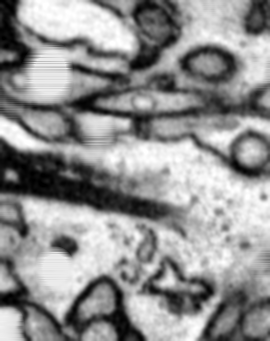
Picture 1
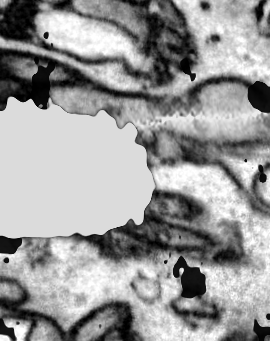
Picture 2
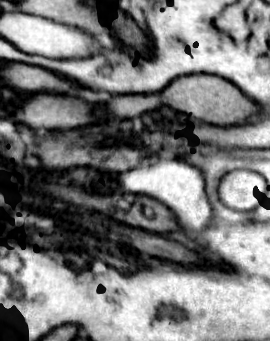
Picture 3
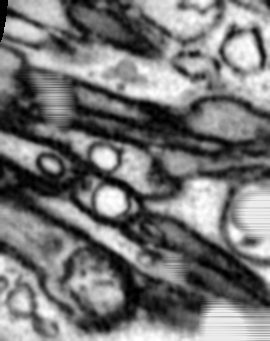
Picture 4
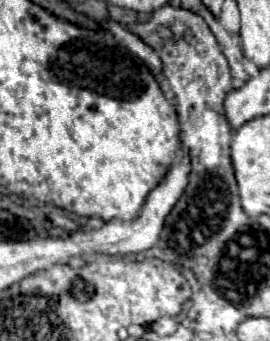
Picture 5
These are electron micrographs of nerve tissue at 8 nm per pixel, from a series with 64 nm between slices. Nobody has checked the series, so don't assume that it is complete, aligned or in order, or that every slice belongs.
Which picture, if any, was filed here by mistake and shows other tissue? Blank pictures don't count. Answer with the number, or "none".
5

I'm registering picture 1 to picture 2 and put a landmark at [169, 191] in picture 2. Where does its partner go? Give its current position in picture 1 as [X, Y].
[147, 164]

